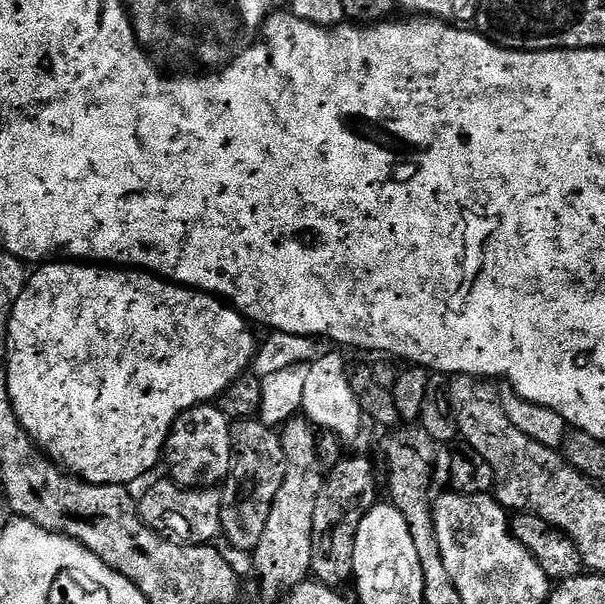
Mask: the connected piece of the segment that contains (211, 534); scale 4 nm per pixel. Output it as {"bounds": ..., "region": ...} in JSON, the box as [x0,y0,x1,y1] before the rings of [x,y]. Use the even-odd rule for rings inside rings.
{"bounds":[138,477,222,545],"region":[[[163,477],[142,496],[138,496],[139,516],[143,524],[158,531],[164,537],[174,537],[187,545],[211,545],[220,538],[222,494],[215,489],[192,489],[172,483],[170,478]]]}

